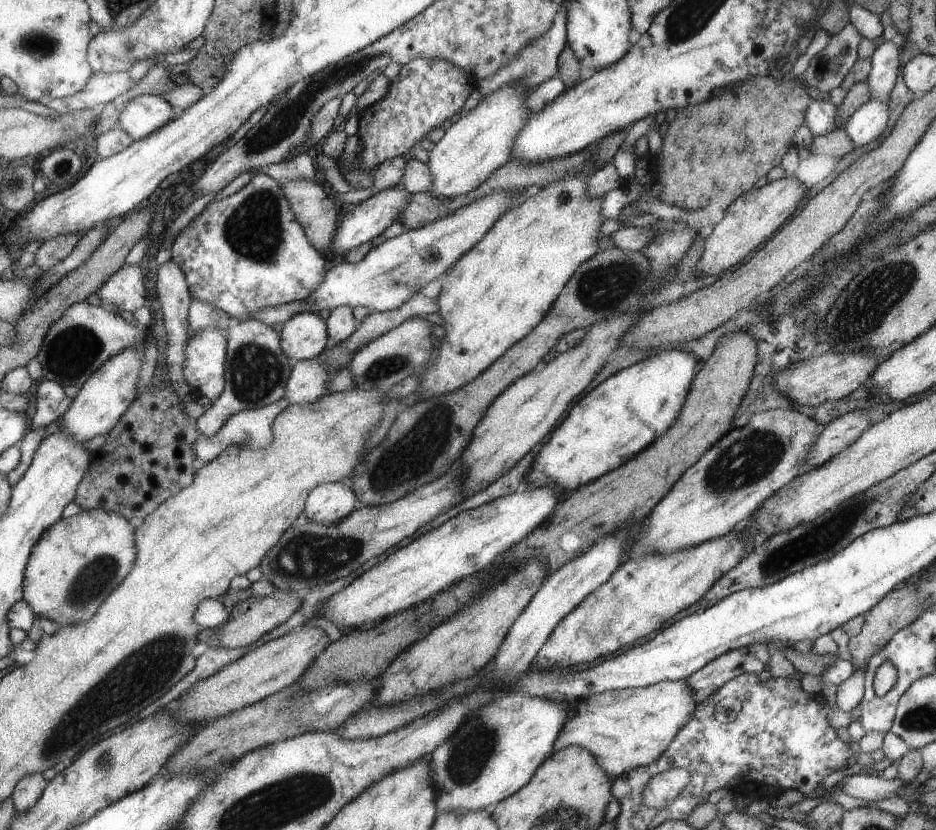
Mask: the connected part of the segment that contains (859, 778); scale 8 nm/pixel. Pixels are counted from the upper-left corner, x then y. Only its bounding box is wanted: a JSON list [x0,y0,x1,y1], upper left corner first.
[834,772,906,801]

